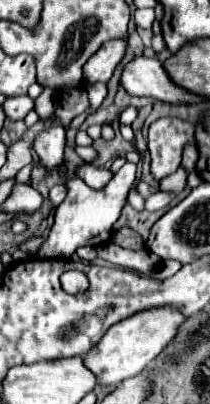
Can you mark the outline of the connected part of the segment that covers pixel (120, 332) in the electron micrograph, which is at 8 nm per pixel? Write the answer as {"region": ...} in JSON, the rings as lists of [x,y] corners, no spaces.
{"region":[[[159,306],[159,308],[141,310],[121,320],[119,324],[113,324],[107,330],[107,334],[101,338],[101,342],[89,354],[83,356],[83,360],[87,362],[91,372],[97,374],[101,384],[117,386],[125,378],[141,374],[145,366],[151,360],[155,360],[163,352],[163,348],[177,336],[177,330],[185,320],[187,316],[183,316],[179,308],[175,306]]]}

